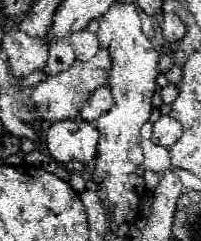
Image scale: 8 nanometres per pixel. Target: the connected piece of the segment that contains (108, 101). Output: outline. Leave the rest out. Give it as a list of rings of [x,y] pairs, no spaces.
[[[105,84],[105,86],[97,88],[97,90],[89,96],[87,104],[85,104],[83,110],[81,110],[81,116],[83,116],[85,120],[93,122],[93,120],[97,120],[103,112],[107,112],[111,106],[113,106],[113,96],[111,96],[109,86]]]

